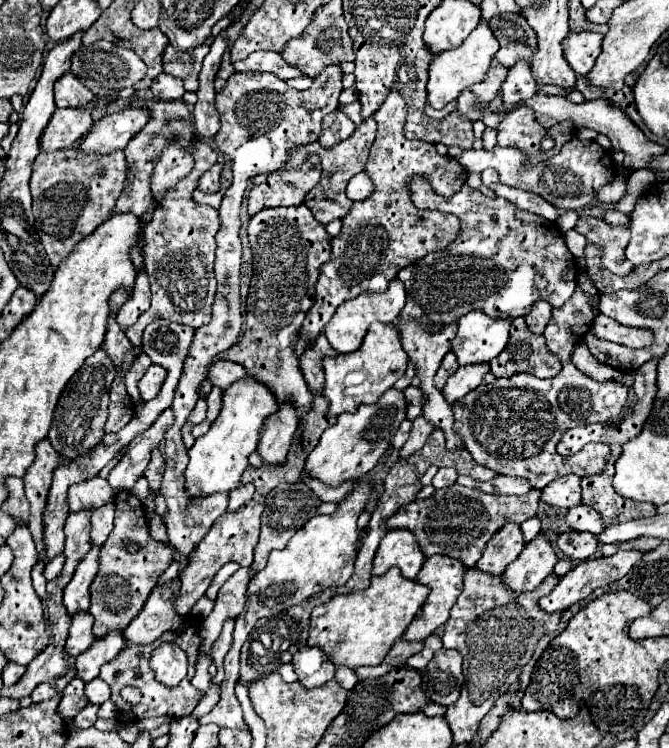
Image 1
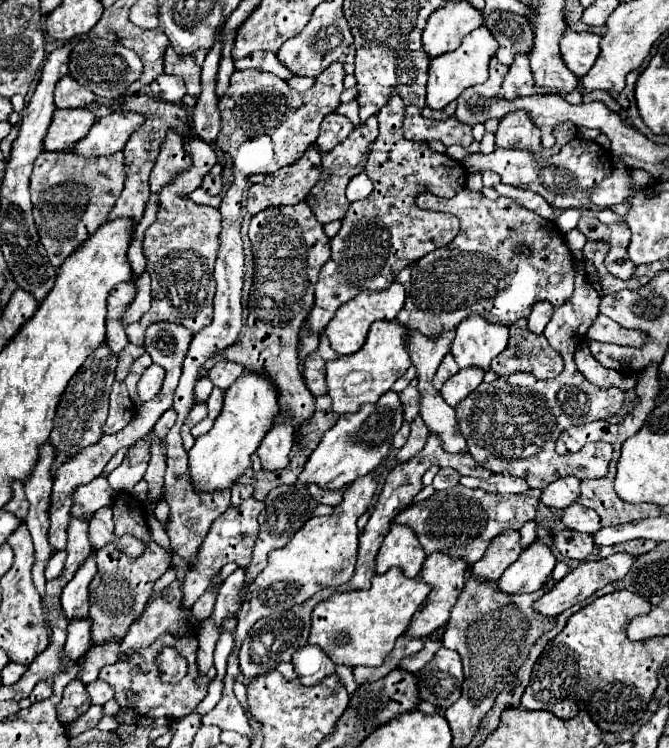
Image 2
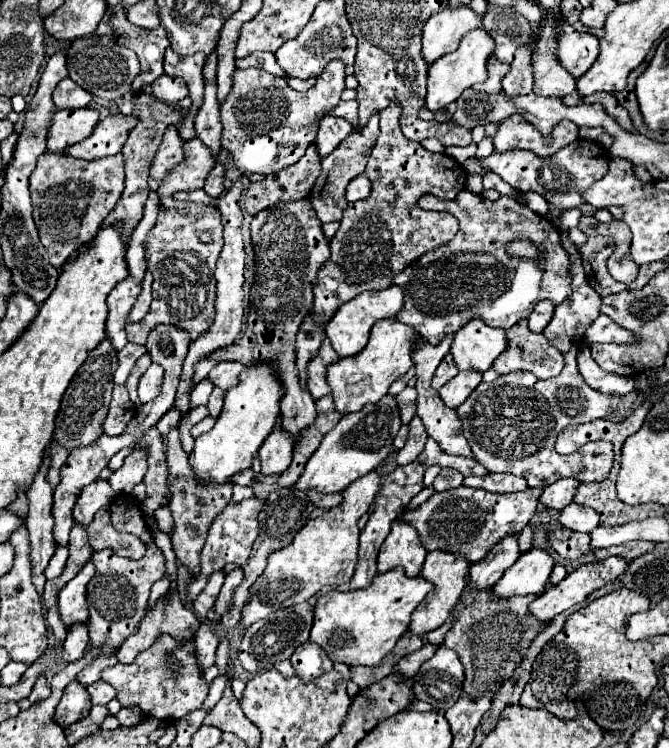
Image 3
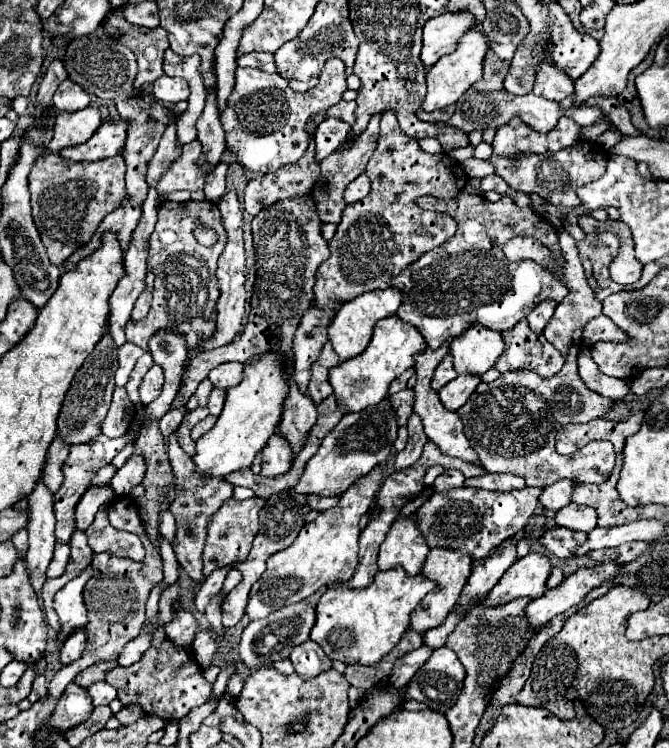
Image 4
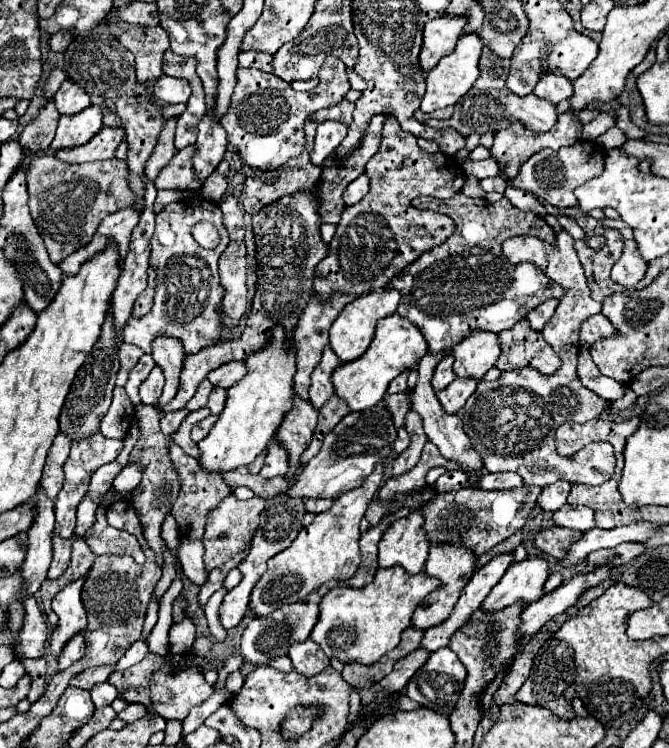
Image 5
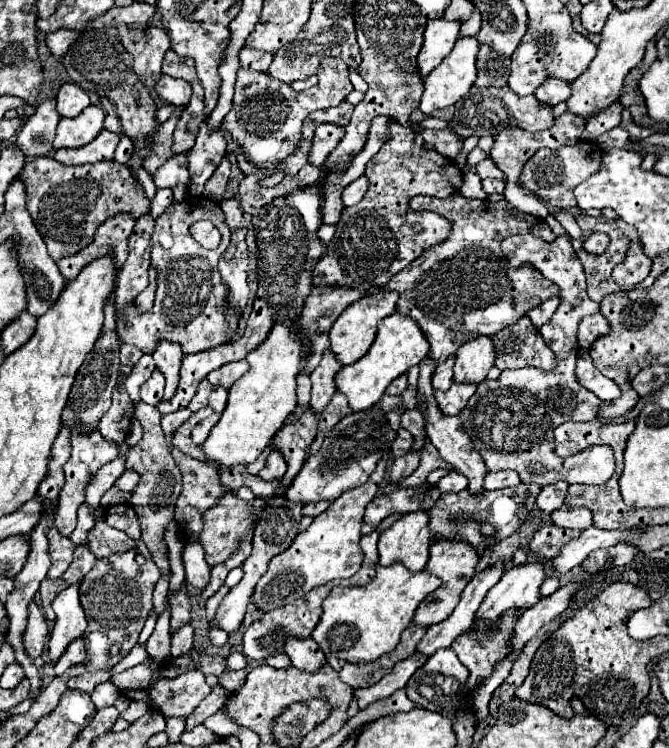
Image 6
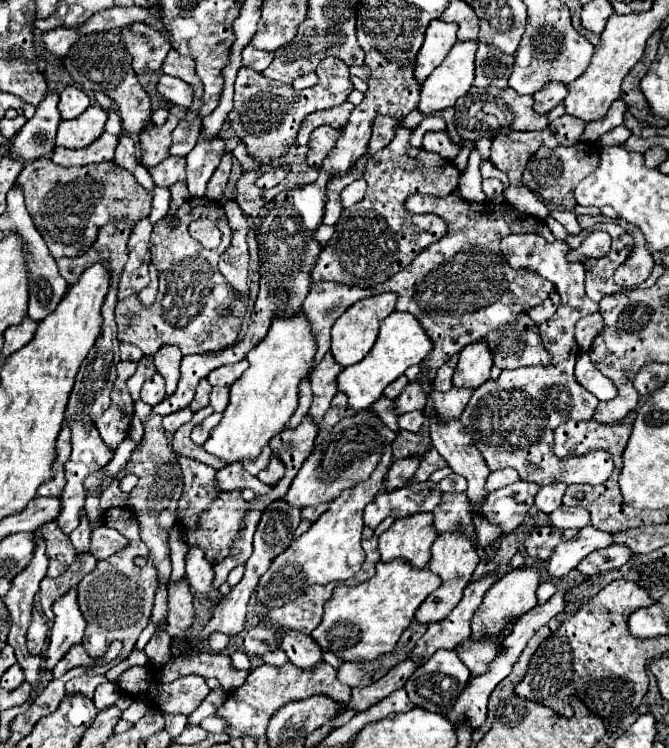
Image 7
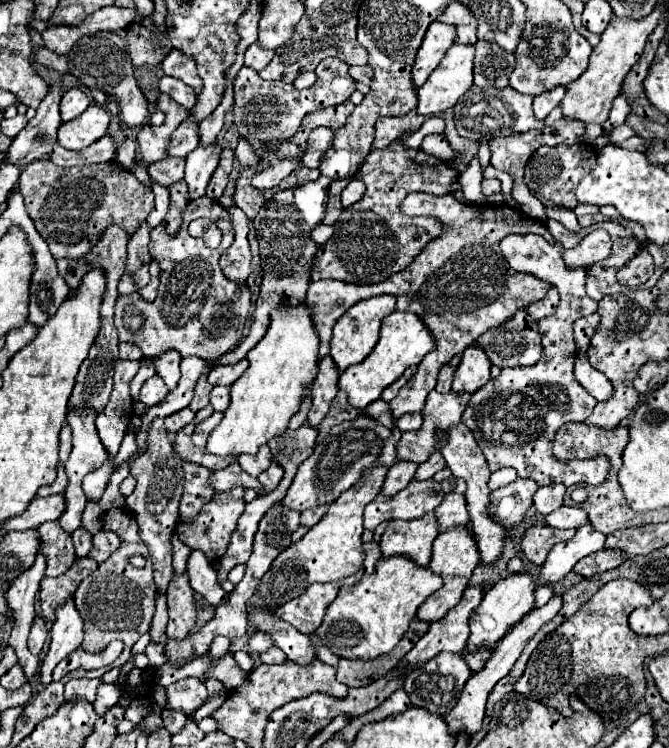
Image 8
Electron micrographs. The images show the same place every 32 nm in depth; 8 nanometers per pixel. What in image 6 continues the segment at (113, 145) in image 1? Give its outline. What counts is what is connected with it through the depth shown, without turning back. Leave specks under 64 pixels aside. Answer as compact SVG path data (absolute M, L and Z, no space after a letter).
M104 128L90 144L86 144L82 148L60 148L54 152L54 158L68 166L112 160L118 142L120 142L120 134L114 134Z

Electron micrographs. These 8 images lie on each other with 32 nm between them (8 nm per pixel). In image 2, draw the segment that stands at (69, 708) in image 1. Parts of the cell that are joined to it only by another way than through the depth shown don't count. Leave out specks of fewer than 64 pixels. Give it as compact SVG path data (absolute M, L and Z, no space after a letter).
M76 678L72 680L66 690L64 690L64 696L58 704L58 718L62 724L70 724L74 722L82 712L86 712L86 708L90 706L90 700L88 700L88 692L84 688L84 684Z

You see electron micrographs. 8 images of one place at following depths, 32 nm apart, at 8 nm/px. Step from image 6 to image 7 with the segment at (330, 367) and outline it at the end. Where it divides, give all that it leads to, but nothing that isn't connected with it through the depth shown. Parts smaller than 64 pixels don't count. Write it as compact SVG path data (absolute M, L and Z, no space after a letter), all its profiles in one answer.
M328 352L324 356L324 360L314 368L314 372L310 374L310 382L312 382L312 406L310 406L310 414L314 418L314 422L320 422L320 418L324 416L324 412L330 406L330 400L334 398L336 390L336 376L340 374L340 364L336 364L334 356Z

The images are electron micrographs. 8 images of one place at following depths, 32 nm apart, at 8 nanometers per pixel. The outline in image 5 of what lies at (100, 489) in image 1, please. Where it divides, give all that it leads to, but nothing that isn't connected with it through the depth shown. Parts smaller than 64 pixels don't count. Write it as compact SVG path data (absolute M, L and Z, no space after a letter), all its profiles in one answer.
M102 494L98 500L86 496L86 498L78 504L78 512L76 512L76 514L78 514L78 524L76 524L76 532L74 532L74 536L84 536L86 530L94 524L94 514L96 514L98 506L102 504L104 496L106 496L106 494Z

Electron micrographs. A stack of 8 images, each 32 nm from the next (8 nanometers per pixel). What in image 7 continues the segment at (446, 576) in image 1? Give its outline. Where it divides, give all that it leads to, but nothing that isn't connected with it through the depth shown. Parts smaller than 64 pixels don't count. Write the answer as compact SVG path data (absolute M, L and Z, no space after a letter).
M460 534L438 536L436 542L432 544L432 558L428 562L428 570L442 578L442 586L436 592L432 592L424 600L424 604L420 604L420 608L416 610L416 622L428 626L438 620L444 620L452 612L452 608L456 608L456 604L460 602L462 590L472 580L472 574L474 574L474 568L478 566L478 562L480 562L480 556L476 552L476 546L466 536L460 536Z

